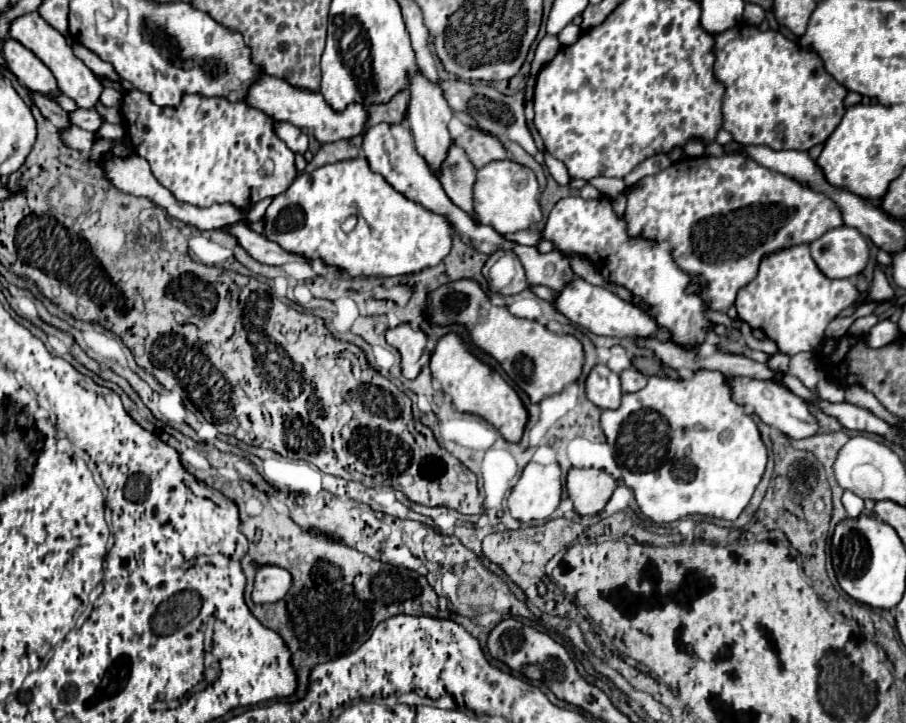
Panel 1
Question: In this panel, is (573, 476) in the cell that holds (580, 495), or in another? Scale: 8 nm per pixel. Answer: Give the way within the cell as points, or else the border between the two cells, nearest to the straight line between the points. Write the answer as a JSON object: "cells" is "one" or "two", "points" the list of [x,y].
{"cells":"one","points":[[576,486]]}

